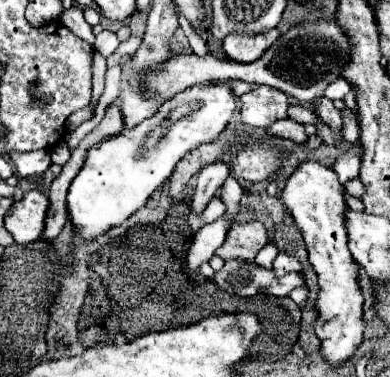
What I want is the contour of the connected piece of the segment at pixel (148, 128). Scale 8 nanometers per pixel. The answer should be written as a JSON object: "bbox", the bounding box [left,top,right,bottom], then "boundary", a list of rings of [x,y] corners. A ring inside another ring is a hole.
{"bbox":[66,82,236,238],"boundary":[[[208,82],[202,86],[192,86],[192,88],[176,94],[176,98],[164,102],[162,108],[154,116],[142,120],[138,126],[134,126],[130,130],[126,128],[120,134],[106,138],[98,146],[92,146],[92,150],[88,150],[88,158],[86,158],[82,170],[72,180],[70,192],[66,198],[68,214],[74,222],[74,226],[80,230],[80,234],[84,238],[94,238],[94,236],[110,230],[112,226],[120,226],[130,214],[134,214],[138,208],[142,208],[146,204],[146,200],[152,196],[152,192],[156,188],[160,188],[172,176],[176,162],[180,162],[180,158],[184,158],[184,154],[188,154],[188,150],[192,150],[192,146],[200,146],[204,142],[212,142],[218,138],[218,134],[230,122],[234,110],[236,110],[236,96],[230,92],[230,88],[226,84]]]}

